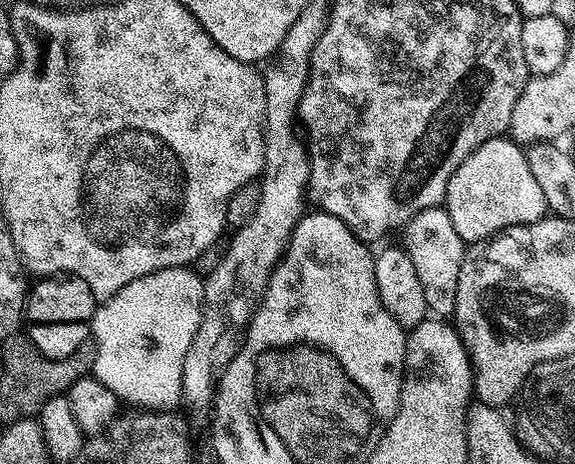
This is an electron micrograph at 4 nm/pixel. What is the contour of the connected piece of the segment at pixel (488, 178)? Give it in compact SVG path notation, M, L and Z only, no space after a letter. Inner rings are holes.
M506 136L481 143L481 147L453 171L447 184L445 208L464 243L488 240L504 229L528 225L549 213L545 195L537 179L533 179L533 171L529 171L526 152Z

